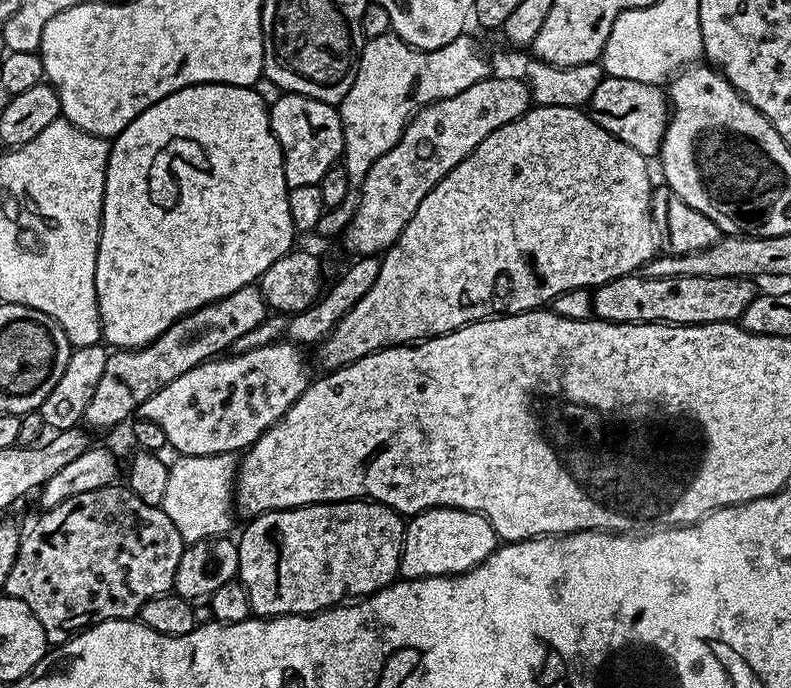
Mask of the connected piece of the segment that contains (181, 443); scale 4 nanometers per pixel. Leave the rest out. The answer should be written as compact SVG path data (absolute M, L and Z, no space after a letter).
M277 342L237 356L224 354L205 360L146 398L139 415L158 422L168 439L167 447L180 456L243 453L308 389L314 373L308 369L304 352L301 345Z

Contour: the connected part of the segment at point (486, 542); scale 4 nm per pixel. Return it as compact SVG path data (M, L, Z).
M431 508L411 517L404 526L400 576L405 580L457 576L478 566L498 547L494 526L480 512L461 508Z

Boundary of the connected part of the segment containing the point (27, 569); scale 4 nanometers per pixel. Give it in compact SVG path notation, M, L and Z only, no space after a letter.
M115 483L106 488L90 490L87 494L74 494L74 498L66 498L66 502L47 509L43 515L44 517L29 532L23 533L20 549L14 558L14 566L6 578L6 586L3 591L7 595L26 602L26 606L30 606L30 610L34 610L34 618L38 618L38 622L42 622L42 630L46 634L49 645L65 644L77 632L83 632L84 629L92 628L107 620L131 620L139 613L140 607L147 600L155 596L164 596L173 591L174 574L178 570L178 562L182 562L182 554L186 547L182 534L178 534L178 526L164 513L163 507L142 502L142 498L138 498L138 494L134 494L131 488Z

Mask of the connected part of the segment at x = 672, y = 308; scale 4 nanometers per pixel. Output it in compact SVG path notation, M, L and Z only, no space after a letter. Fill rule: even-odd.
M619 276L591 289L592 315L611 324L727 324L739 321L746 306L758 295L758 288L752 284L751 279L742 276Z

